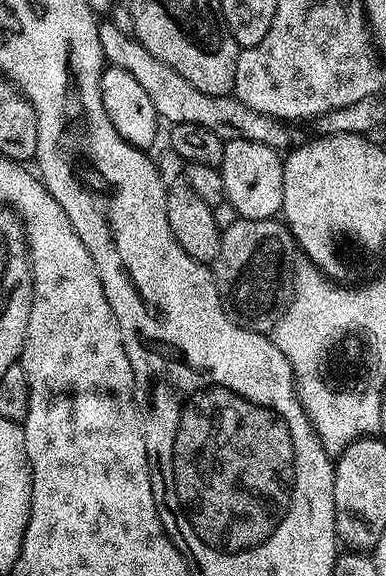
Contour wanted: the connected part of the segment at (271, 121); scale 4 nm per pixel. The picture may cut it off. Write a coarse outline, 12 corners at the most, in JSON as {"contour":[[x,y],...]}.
{"contour":[[100,21],[104,59],[129,72],[164,123],[280,152],[294,125],[234,96],[209,96],[134,33]]}

